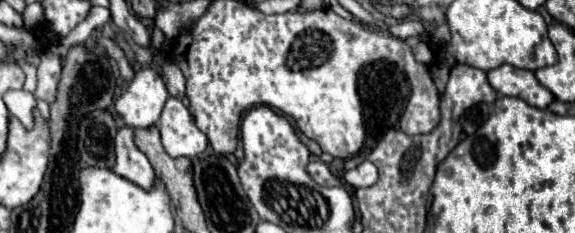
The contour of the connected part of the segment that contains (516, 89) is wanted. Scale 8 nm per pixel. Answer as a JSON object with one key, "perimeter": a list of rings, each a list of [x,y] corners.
{"perimeter":[[[503,64],[487,72],[487,80],[491,88],[503,96],[517,96],[535,108],[547,108],[553,100],[553,94],[543,88],[531,70],[521,70],[511,64]]]}

